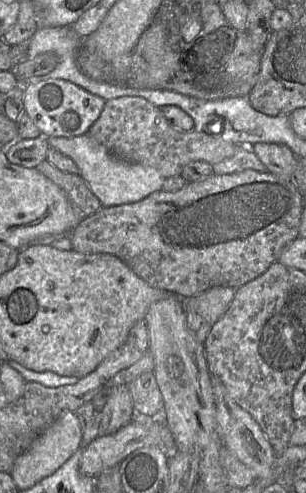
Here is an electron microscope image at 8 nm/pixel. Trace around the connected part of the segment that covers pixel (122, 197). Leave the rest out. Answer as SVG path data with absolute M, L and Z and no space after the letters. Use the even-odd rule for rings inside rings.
M88 134L73 138L49 137L51 147L67 155L77 164L80 175L100 200L102 207L134 203L161 190L164 178L154 168L123 161L112 155L108 149Z

